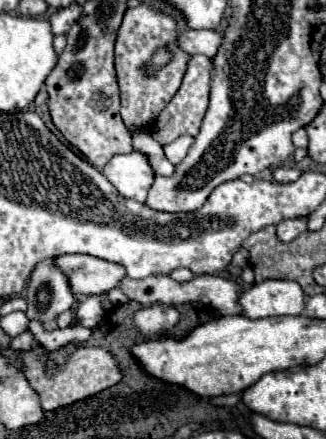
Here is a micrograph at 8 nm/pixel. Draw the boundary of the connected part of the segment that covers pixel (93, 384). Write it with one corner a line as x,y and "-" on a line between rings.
43,346
23,352
19,356
25,376
29,378
31,386
39,392
41,396
41,406
43,410
57,410
61,406
69,406
77,400
83,400
87,396
93,396
105,388
111,388
113,384
117,384
123,374
121,374
117,362
113,356
104,348
79,346
75,348
75,352
67,358
65,366
49,366
41,360
41,356
49,356
49,350
45,350

